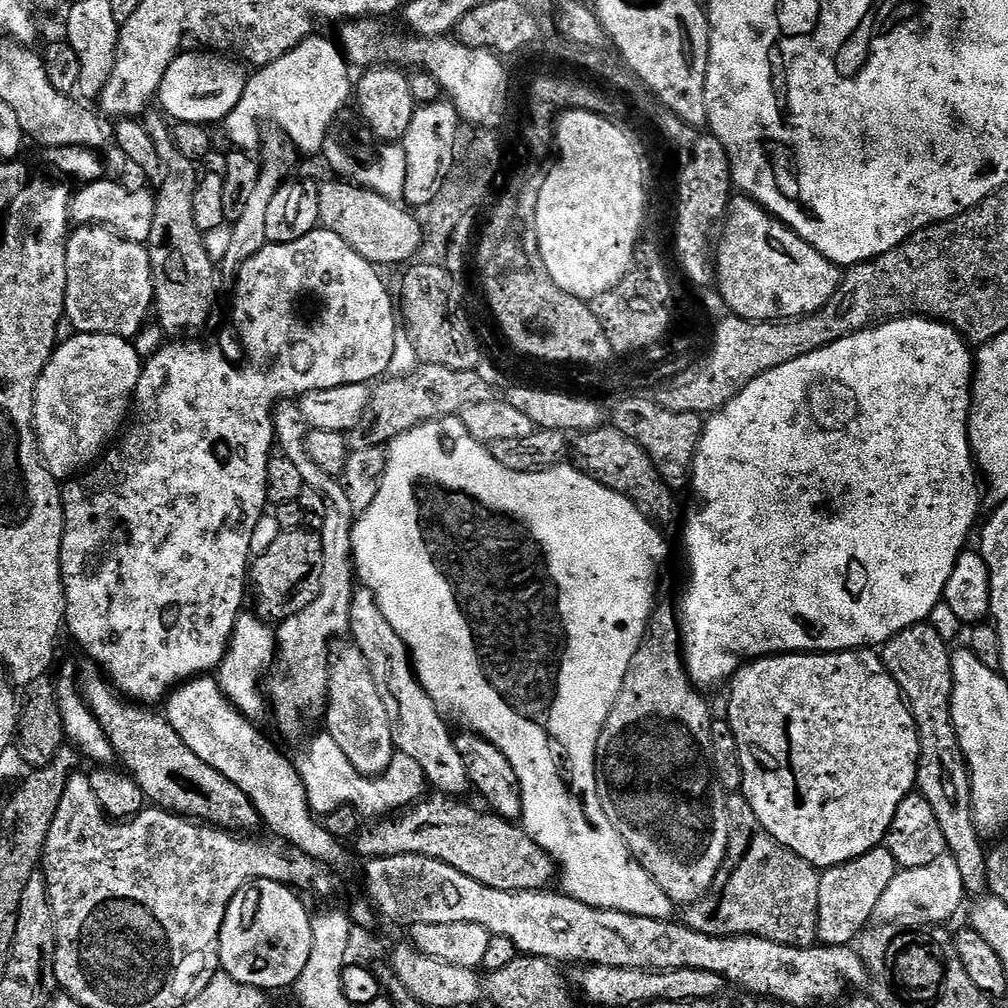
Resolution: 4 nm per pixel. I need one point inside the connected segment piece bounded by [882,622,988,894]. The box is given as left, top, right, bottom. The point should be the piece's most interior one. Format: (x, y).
(919, 659)

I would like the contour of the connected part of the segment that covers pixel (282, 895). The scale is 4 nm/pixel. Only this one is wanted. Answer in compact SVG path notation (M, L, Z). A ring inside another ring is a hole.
M256 880L238 897L240 912L233 911L230 922L220 931L220 967L255 988L271 990L295 985L310 955L313 917L287 884Z

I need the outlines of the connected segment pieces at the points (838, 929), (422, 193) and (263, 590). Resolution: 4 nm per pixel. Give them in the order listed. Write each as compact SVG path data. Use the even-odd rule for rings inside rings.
M886 846L872 848L866 854L854 858L845 864L839 864L833 868L823 869L818 886L818 930L816 931L819 943L824 946L848 946L853 943L852 939L867 926L873 923L876 907L882 899L882 893L886 891L886 886L894 882L898 865L894 854Z
M439 98L431 104L417 107L414 118L410 118L410 130L406 130L402 147L406 154L406 186L403 199L413 209L427 209L434 202L443 183L451 174L454 155L451 153L457 137L458 128L462 123L456 108L447 99Z
M295 528L289 532L281 531L279 538L266 550L266 554L255 557L250 564L250 592L256 595L255 615L265 622L283 622L294 614L306 610L314 598L320 593L322 582L322 542L319 531L309 531L307 528Z

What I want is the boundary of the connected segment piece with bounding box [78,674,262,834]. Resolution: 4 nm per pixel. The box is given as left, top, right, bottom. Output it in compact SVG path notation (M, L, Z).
M95 675L79 677L80 697L88 703L102 730L106 730L106 738L110 738L110 746L116 751L116 760L124 763L123 771L144 791L145 801L166 812L175 812L214 828L225 828L228 832L252 834L256 827L261 827L260 815L250 798L246 798L226 774L218 774L214 766L206 766L206 762L178 738L164 714L156 713L155 707L141 706L121 696L103 675Z

